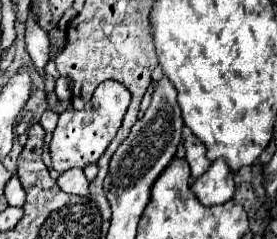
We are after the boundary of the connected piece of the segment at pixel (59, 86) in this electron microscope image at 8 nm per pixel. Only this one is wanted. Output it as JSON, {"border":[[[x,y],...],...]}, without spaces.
{"border":[[[60,76],[60,78],[56,80],[56,94],[58,94],[58,98],[60,98],[60,100],[70,100],[70,98],[72,98],[72,92],[70,92],[70,82],[68,82],[68,78]]]}

